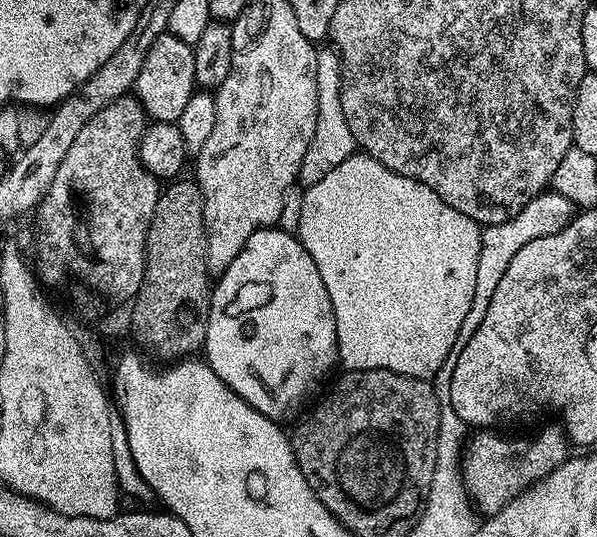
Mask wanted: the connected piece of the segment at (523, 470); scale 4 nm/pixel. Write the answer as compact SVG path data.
M552 424L533 437L499 437L496 431L476 431L467 438L462 454L464 488L481 514L502 511L506 503L513 501L519 493L525 493L530 486L537 485L543 477L568 460L568 435L559 424Z

